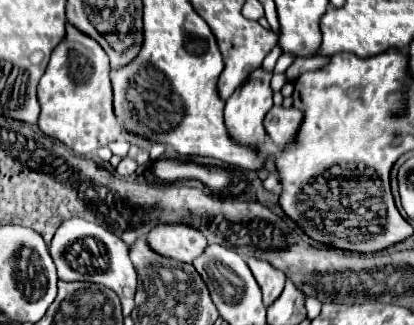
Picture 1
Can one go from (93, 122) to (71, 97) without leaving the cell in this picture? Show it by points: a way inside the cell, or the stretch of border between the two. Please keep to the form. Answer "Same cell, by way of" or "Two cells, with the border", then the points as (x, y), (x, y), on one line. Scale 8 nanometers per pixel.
Same cell, by way of (83, 111)

